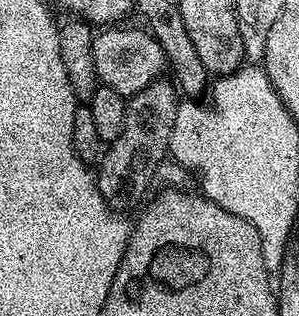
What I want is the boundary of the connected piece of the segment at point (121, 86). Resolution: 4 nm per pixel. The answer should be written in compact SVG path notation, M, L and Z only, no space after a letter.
M109 25L93 36L91 57L95 57L95 73L98 84L115 89L123 96L138 95L147 85L162 78L167 71L167 62L159 41L148 30L140 31L129 25Z

